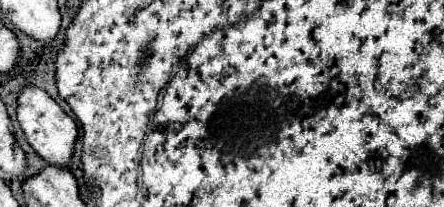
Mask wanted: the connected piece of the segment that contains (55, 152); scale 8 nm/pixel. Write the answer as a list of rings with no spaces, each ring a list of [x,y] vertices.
[[[26,86],[18,98],[18,122],[26,134],[28,144],[34,148],[38,156],[42,156],[50,166],[56,168],[72,168],[74,142],[78,138],[76,122],[48,96],[46,90],[36,86]]]

